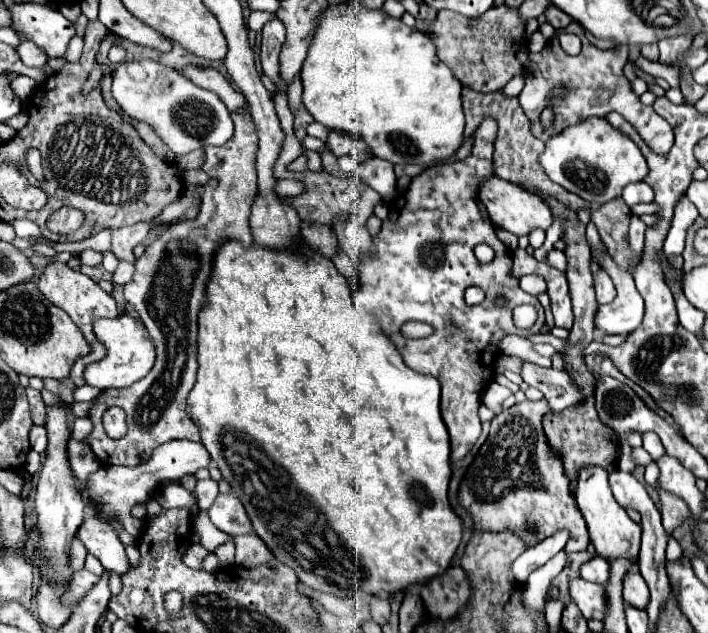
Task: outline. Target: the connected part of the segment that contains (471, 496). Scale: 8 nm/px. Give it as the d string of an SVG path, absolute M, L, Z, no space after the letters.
M546 399L540 401L522 401L510 409L504 409L500 415L492 419L490 435L486 443L476 453L472 465L468 467L460 489L458 489L458 503L470 511L472 517L472 533L476 531L492 531L502 533L510 531L518 539L522 539L528 547L538 545L542 539L554 535L556 531L570 531L570 539L564 547L566 553L572 551L584 551L590 543L586 523L580 515L580 509L576 507L576 501L570 493L570 479L564 475L564 465L560 459L560 453L554 451L548 443L548 437L544 435L542 421L546 415L550 415L552 409L548 407Z

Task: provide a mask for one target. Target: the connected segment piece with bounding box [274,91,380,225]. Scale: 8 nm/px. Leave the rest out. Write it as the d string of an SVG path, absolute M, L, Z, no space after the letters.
M280 91L280 93L276 95L274 107L276 107L276 113L278 113L278 117L280 117L280 123L282 123L284 131L288 133L288 139L286 139L284 149L282 149L282 153L280 153L280 159L278 159L278 163L276 163L276 175L280 175L280 179L290 177L290 179L300 179L300 181L306 183L306 191L304 191L302 195L290 197L290 199L286 197L286 201L288 201L292 207L296 207L300 219L310 221L310 223L314 221L314 223L326 223L326 225L330 225L336 215L344 215L344 217L356 221L358 225L364 225L366 219L372 215L374 205L380 201L380 195L378 195L374 189L370 189L366 183L362 183L360 179L356 179L356 177L338 179L338 177L328 175L326 171L322 171L322 173L312 173L312 171L294 173L294 171L290 171L288 165L290 165L296 157L300 157L304 149L302 149L300 141L298 141L298 139L294 137L294 133L292 133L292 121L294 121L294 117L292 117L292 113L290 113L290 109L288 109L288 103L286 103L286 91Z

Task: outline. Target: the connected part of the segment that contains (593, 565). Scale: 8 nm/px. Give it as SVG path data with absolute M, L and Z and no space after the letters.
M594 555L580 567L580 577L592 583L606 583L608 581L608 561L600 559L600 555Z

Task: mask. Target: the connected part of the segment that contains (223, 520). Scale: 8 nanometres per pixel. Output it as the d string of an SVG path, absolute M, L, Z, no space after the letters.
M222 493L216 497L208 509L210 521L230 537L252 533L252 521L248 519L242 503L232 493Z

